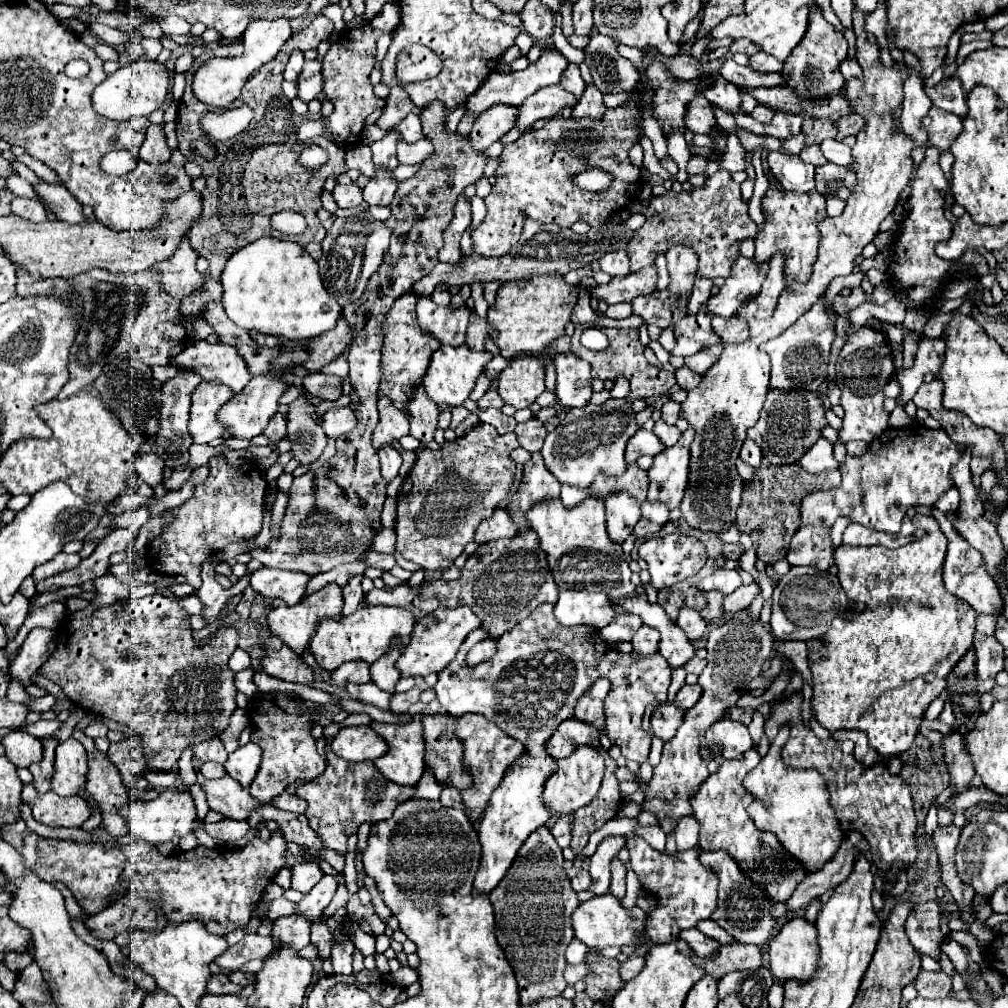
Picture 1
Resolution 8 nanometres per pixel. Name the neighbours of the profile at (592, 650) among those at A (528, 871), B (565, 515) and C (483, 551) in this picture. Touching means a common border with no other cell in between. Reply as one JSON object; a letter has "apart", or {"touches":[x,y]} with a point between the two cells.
{"A":{"touches":[515,857]},"B":{"touches":[664,659]},"C":{"touches":[525,617]}}

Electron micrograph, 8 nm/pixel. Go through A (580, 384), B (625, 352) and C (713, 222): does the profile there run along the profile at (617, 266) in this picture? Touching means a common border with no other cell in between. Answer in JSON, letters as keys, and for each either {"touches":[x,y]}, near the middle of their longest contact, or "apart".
{"A":"apart","B":"apart","C":{"touches":[628,260]}}

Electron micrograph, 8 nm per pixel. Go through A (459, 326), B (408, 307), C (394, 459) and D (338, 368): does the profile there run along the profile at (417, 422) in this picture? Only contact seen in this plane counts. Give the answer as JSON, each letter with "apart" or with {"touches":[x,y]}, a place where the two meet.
{"A":"apart","B":{"touches":[410,397]},"C":"apart","D":"apart"}

